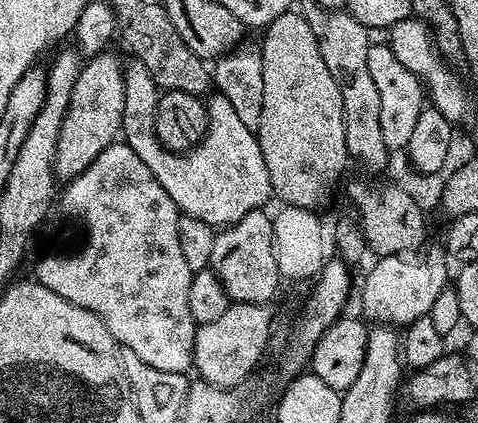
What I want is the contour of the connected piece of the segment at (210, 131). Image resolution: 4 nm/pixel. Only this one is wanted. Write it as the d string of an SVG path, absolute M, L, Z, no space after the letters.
M131 58L129 62L122 73L124 117L120 135L132 153L141 155L144 165L152 169L152 177L164 185L164 193L172 197L179 212L196 217L209 227L221 229L240 221L244 213L265 208L265 203L272 199L268 165L264 165L264 153L260 153L257 134L240 122L228 97L217 93L209 96L206 137L197 147L185 153L170 151L158 140L156 133L160 90L141 61Z

